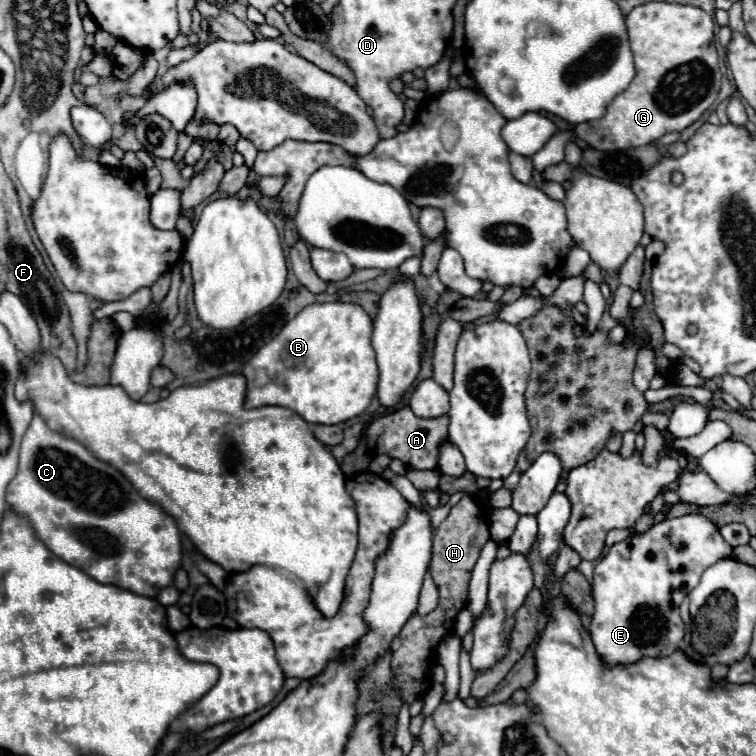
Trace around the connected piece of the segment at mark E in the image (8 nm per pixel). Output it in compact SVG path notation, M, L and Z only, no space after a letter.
M704 515L664 519L646 533L614 543L594 569L592 595L596 613L590 635L606 665L634 663L644 655L672 655L684 639L680 603L698 585L708 565L730 557L732 547Z

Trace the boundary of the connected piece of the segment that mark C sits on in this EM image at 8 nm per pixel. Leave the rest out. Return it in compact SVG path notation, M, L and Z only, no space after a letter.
M38 413L22 439L20 465L16 477L8 485L6 503L32 523L38 539L42 539L54 555L100 583L116 585L152 599L160 589L174 583L174 573L182 561L182 541L176 521L160 505L140 497L118 469L104 465L104 461L96 461L78 441L52 433Z

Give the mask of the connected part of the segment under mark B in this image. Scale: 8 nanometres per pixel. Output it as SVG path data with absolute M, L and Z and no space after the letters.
M332 301L332 303L312 303L304 307L292 321L284 325L284 329L270 343L266 343L244 365L242 373L248 379L246 407L280 405L292 409L308 423L324 423L324 425L342 423L360 415L376 395L376 383L378 383L378 365L374 349L370 345L370 335L372 335L372 319L356 303Z

